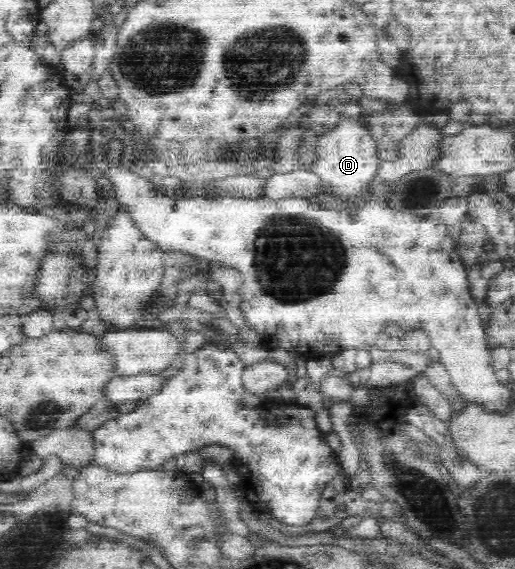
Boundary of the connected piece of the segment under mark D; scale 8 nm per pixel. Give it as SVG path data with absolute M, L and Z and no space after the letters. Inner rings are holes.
M342 118L332 130L318 137L318 158L311 168L324 179L334 194L356 194L360 188L367 188L371 180L378 175L381 165L378 144L362 118Z

